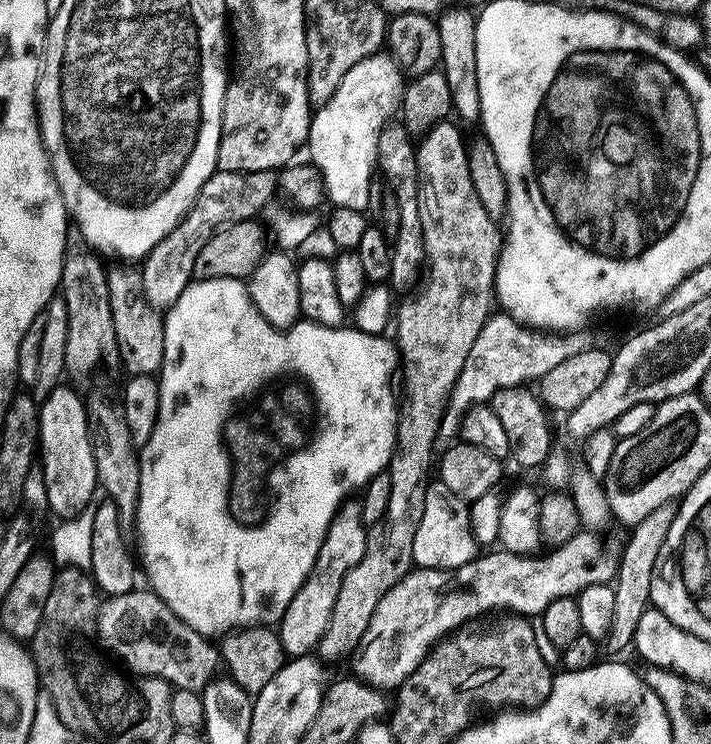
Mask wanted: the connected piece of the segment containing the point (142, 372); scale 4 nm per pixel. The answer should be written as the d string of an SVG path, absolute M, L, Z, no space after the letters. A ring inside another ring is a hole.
M122 266L118 272L108 275L108 297L110 314L114 318L115 351L120 352L128 376L152 378L164 365L164 321L161 315L144 301L140 286L140 272L130 272L129 267Z

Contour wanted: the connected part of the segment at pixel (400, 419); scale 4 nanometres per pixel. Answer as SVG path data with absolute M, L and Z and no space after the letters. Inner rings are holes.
M439 122L431 125L423 133L424 141L416 144L416 161L418 162L418 174L420 175L420 213L422 214L422 230L424 231L424 259L426 261L426 271L423 273L422 279L419 281L420 289L417 290L416 296L412 296L400 308L394 316L394 328L396 324L396 336L394 335L394 344L398 349L398 376L404 379L404 397L401 395L398 400L398 411L396 413L396 439L392 450L392 458L388 461L386 471L390 474L390 502L388 509L384 515L382 523L379 525L376 540L369 542L365 546L365 553L361 561L354 566L346 576L342 579L341 590L338 591L337 601L334 602L332 616L340 616L340 630L346 630L354 636L356 630L366 630L366 626L370 626L370 618L374 614L374 610L378 606L378 602L382 602L382 598L390 591L395 584L413 571L414 565L414 534L418 534L418 522L422 522L422 506L424 505L424 489L426 487L426 479L424 475L428 472L428 466L434 460L434 452L432 456L432 447L437 447L438 437L440 435L440 423L444 417L445 410L448 409L448 399L452 393L454 382L458 378L458 374L462 374L462 366L466 362L466 354L470 354L470 346L474 346L474 338L478 338L478 334L482 330L482 326L493 315L492 300L494 304L494 293L496 290L497 265L502 251L502 232L498 229L497 221L490 218L490 214L486 214L482 202L478 202L478 194L474 194L474 182L470 182L470 166L468 165L468 148L466 140L460 137L458 129L452 125L452 122Z

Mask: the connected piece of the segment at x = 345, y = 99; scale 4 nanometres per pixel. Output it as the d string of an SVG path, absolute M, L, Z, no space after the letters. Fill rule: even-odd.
M388 54L368 56L334 90L332 97L315 109L312 117L312 127L308 129L308 143L306 152L309 152L311 163L324 180L324 194L335 207L350 207L351 210L364 212L368 204L368 191L372 188L372 168L377 167L376 151L378 150L378 134L384 129L386 117L384 108L392 104L392 95L396 92L396 83L402 79L396 67L396 61Z

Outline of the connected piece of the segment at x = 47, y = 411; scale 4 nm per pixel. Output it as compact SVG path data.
M57 386L39 405L40 442L38 464L44 467L47 507L57 512L57 517L77 516L93 503L92 495L98 492L96 479L96 453L94 436L90 431L90 413L82 396L72 388Z

